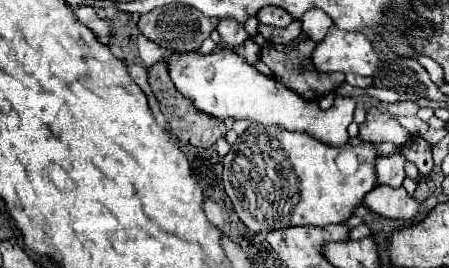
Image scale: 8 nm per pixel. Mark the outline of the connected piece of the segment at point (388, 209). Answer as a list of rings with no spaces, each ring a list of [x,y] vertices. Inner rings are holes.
[[[388,185],[374,187],[364,197],[362,205],[368,207],[376,215],[390,217],[390,219],[404,219],[404,221],[412,221],[420,209],[420,203],[412,199],[404,187],[392,189]]]

